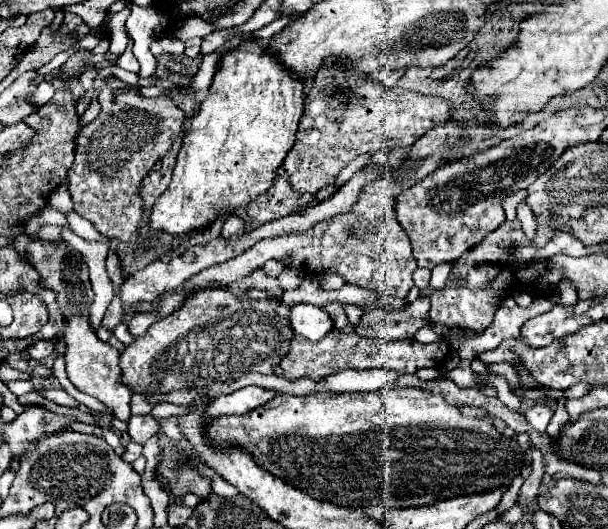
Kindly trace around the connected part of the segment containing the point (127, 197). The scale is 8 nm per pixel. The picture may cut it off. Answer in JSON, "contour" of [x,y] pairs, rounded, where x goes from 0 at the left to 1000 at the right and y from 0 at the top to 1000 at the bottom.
{"contour":[[[174,144],[168,151],[168,166],[161,178],[168,212],[158,227],[151,227],[145,238],[135,242],[135,250],[125,261],[125,295],[118,306],[118,318],[112,321],[112,359],[122,378],[122,397],[148,416],[161,439],[168,439],[178,450],[191,450],[201,457],[260,457],[257,446],[234,446],[230,442],[230,416],[234,416],[234,389],[237,378],[230,371],[230,355],[243,325],[263,306],[276,284],[283,280],[286,265],[299,250],[299,234],[306,227],[306,212],[283,189],[283,185],[240,185],[230,178],[227,163],[211,163],[204,170],[211,174],[184,174],[181,155],[188,155],[191,144]]]}

